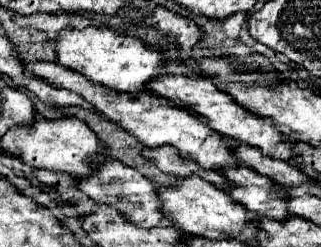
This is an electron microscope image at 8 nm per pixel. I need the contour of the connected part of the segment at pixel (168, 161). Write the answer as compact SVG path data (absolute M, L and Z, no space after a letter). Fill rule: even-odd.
M165 145L161 149L145 149L143 151L143 157L147 159L153 159L153 163L163 171L163 173L169 173L169 175L175 175L177 179L183 179L183 177L201 177L201 179L209 179L215 187L219 189L227 189L227 181L225 177L213 173L213 171L207 171L207 169L201 169L197 163L193 161L185 161L183 157L179 157L177 149Z

